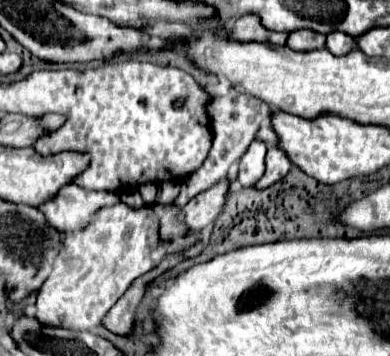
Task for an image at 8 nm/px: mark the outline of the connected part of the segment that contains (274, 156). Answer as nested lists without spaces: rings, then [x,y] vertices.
[[[273,146],[273,148],[267,150],[265,164],[267,164],[267,170],[265,170],[263,178],[255,184],[257,190],[263,190],[263,188],[279,182],[291,170],[291,162],[289,162],[289,158],[283,154],[283,150],[279,146]]]

